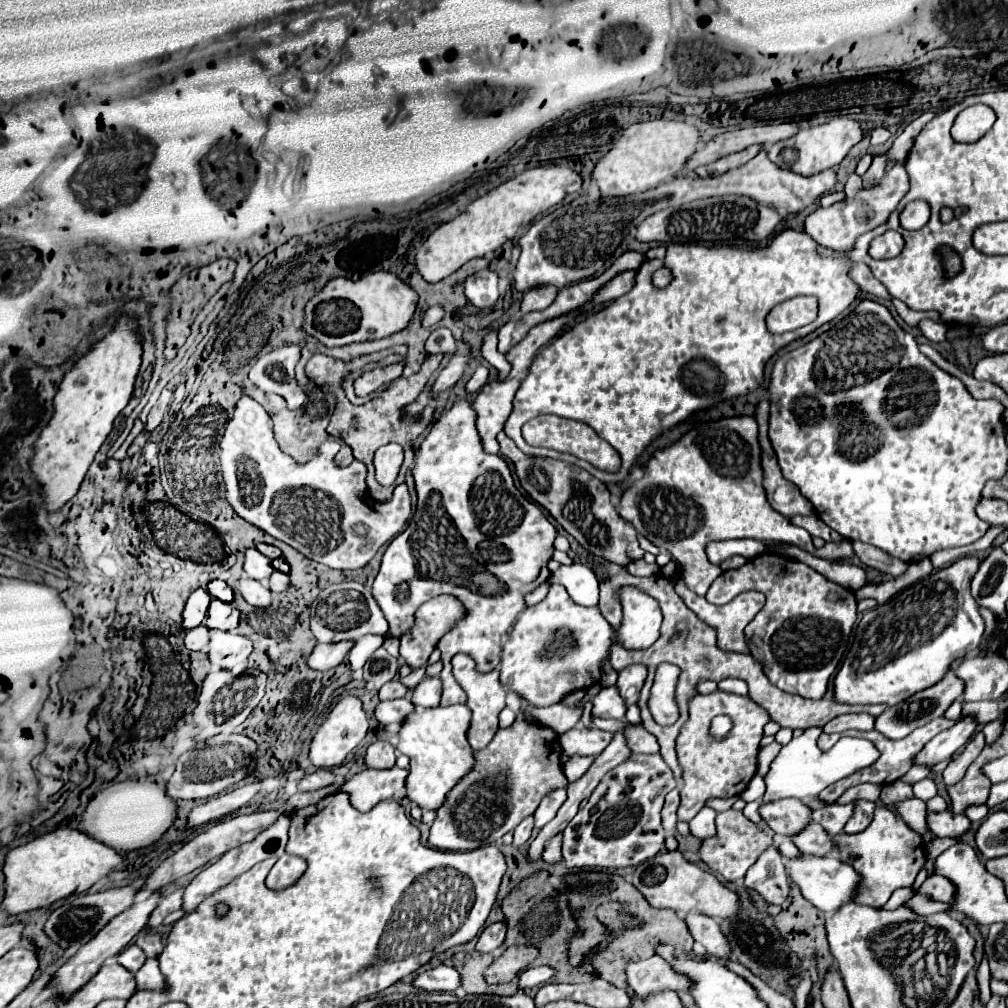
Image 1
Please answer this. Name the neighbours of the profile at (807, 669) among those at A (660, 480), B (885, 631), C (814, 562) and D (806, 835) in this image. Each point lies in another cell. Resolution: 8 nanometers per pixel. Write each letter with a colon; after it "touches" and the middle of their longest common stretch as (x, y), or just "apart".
A: touches (713, 582)
B: touches (850, 639)
C: touches (813, 569)
D: apart

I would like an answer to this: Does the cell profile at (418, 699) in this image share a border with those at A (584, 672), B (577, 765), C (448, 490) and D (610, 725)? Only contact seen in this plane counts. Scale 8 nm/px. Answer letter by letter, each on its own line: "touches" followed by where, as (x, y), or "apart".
A: apart
B: apart
C: touches (441, 689)
D: apart

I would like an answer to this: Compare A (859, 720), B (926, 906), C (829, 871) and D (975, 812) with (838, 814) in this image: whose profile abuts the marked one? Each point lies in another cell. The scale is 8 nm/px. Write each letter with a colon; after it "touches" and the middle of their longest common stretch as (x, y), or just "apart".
A: apart
B: apart
C: apart
D: apart

